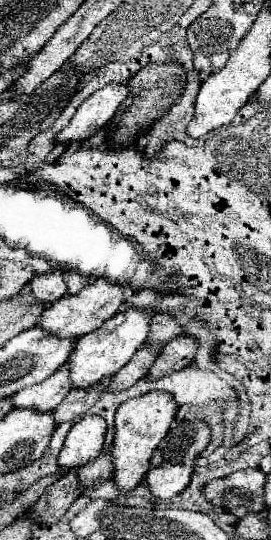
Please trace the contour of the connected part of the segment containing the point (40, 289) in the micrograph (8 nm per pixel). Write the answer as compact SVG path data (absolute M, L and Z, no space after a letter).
M51 270L45 274L39 274L31 280L31 294L45 304L53 304L59 298L63 298L63 294L67 294L67 286L63 282L63 272L59 270Z

